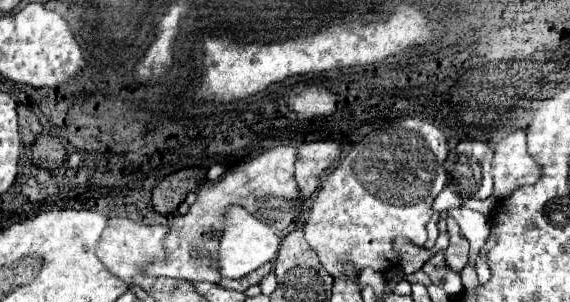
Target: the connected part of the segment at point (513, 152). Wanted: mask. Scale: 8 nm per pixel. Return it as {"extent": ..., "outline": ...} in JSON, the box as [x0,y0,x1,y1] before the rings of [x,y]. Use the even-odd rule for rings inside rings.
{"extent":[493,130,541,198],"outline":[[[515,130],[497,144],[493,158],[495,198],[507,198],[519,186],[535,184],[539,176],[541,168],[527,152],[525,130]]]}

